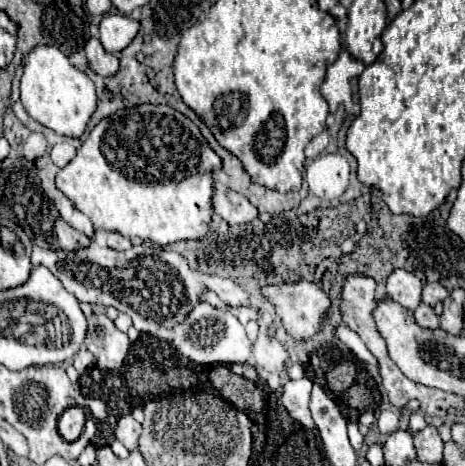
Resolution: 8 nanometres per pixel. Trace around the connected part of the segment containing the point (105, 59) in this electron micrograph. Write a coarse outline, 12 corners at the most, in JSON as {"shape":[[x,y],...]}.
{"shape":[[89,38],[85,54],[99,76],[119,70],[117,56],[109,54],[99,38]]}

